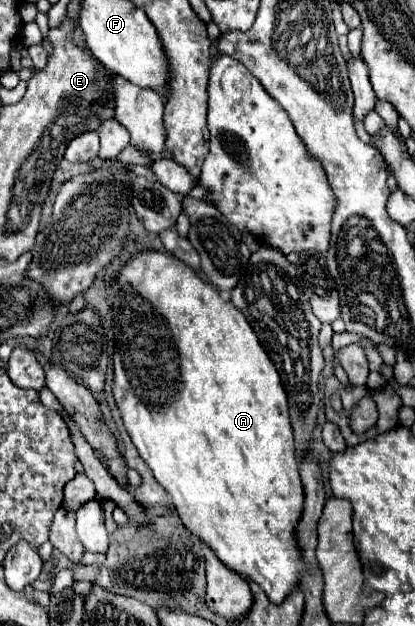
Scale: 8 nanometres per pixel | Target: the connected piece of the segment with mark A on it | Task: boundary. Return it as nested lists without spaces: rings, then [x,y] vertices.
[[[139,251],[135,253],[117,273],[115,281],[111,283],[107,291],[107,299],[113,311],[113,329],[115,329],[115,353],[113,353],[113,397],[117,401],[117,407],[121,411],[125,429],[137,447],[141,459],[149,465],[153,471],[153,477],[159,481],[159,485],[173,497],[175,511],[179,513],[181,521],[189,531],[193,531],[203,543],[207,543],[215,555],[229,565],[229,569],[241,573],[247,579],[253,579],[265,593],[271,597],[271,601],[279,603],[287,597],[287,593],[297,587],[299,573],[305,569],[303,561],[299,559],[297,545],[293,539],[295,525],[299,521],[301,509],[303,509],[303,485],[297,471],[295,461],[295,447],[293,447],[293,433],[289,423],[289,403],[285,389],[279,381],[279,373],[275,365],[271,365],[271,359],[267,353],[263,353],[263,347],[259,345],[259,339],[255,337],[255,331],[251,329],[249,321],[229,305],[225,299],[221,299],[219,291],[205,281],[195,269],[189,265],[183,265],[183,261],[175,259],[167,251]]]

